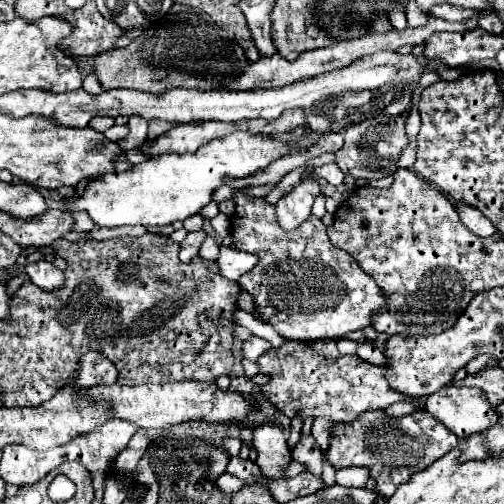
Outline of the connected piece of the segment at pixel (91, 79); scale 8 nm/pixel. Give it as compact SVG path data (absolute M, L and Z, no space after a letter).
M89 74L83 79L83 89L87 92L90 92L90 94L98 95L103 92L103 88L101 84L99 83L97 77L95 74Z

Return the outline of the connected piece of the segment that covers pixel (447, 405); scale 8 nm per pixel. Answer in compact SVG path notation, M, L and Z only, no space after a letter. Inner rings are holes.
M444 386L430 394L426 410L448 430L458 434L458 438L484 432L498 420L498 414L494 414L494 406L490 406L486 394L466 386Z

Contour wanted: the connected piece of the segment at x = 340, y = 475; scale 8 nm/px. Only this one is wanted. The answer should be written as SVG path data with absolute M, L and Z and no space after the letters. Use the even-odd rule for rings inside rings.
M350 466L350 468L336 470L336 484L346 488L364 488L368 476L370 470L366 470L364 466Z

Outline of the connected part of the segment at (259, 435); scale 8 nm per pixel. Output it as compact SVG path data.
M260 424L254 430L254 448L258 450L256 464L262 474L270 480L278 480L284 476L284 470L292 462L290 448L282 430L274 424Z

